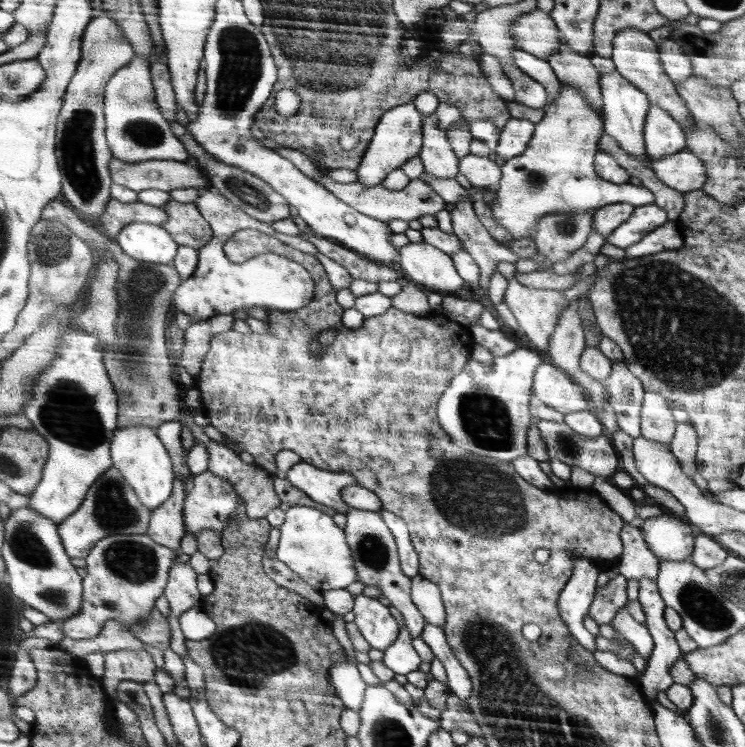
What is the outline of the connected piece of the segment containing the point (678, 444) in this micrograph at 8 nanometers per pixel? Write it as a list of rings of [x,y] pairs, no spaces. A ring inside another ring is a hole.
[[[689,422],[678,423],[669,449],[681,462],[682,472],[685,472],[690,478],[693,477],[696,468],[697,444],[698,437],[695,428]]]

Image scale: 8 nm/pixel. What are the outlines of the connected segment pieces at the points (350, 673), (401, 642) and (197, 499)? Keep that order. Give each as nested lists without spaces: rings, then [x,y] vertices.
[[[346,660],[344,663],[338,663],[333,666],[332,672],[329,674],[329,681],[333,684],[333,691],[343,700],[345,708],[358,712],[361,707],[367,684],[360,677],[362,668],[354,665],[352,661]]]
[[[402,626],[397,641],[384,651],[382,663],[390,668],[396,675],[407,675],[412,671],[418,671],[421,659],[414,647],[412,647],[412,636],[406,626]]]
[[[208,470],[202,474],[193,475],[190,482],[191,487],[186,493],[184,504],[185,534],[199,535],[203,530],[223,532],[231,522],[231,518],[235,516],[237,506],[244,503],[234,490],[233,484]]]

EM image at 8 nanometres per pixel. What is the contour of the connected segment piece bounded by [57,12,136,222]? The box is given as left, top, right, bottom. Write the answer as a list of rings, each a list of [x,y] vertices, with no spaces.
[[[108,13],[94,16],[82,37],[81,62],[69,82],[58,115],[57,156],[64,176],[62,194],[66,203],[90,222],[101,217],[110,202],[109,163],[113,161],[113,152],[105,138],[105,88],[113,74],[134,56],[136,51],[118,23]]]

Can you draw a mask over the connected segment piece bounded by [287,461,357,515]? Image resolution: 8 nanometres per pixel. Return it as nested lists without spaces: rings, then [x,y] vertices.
[[[304,461],[290,468],[287,472],[287,479],[312,500],[325,504],[328,508],[333,508],[338,513],[345,515],[350,506],[342,501],[340,490],[345,486],[357,484],[348,472],[322,470]]]

